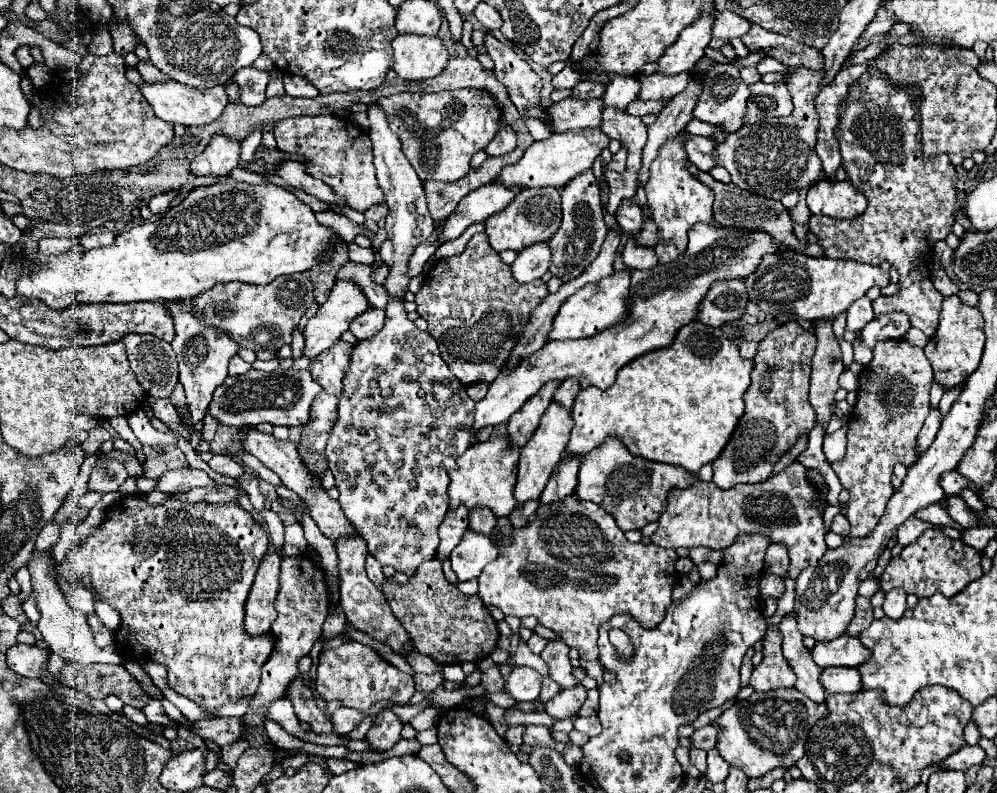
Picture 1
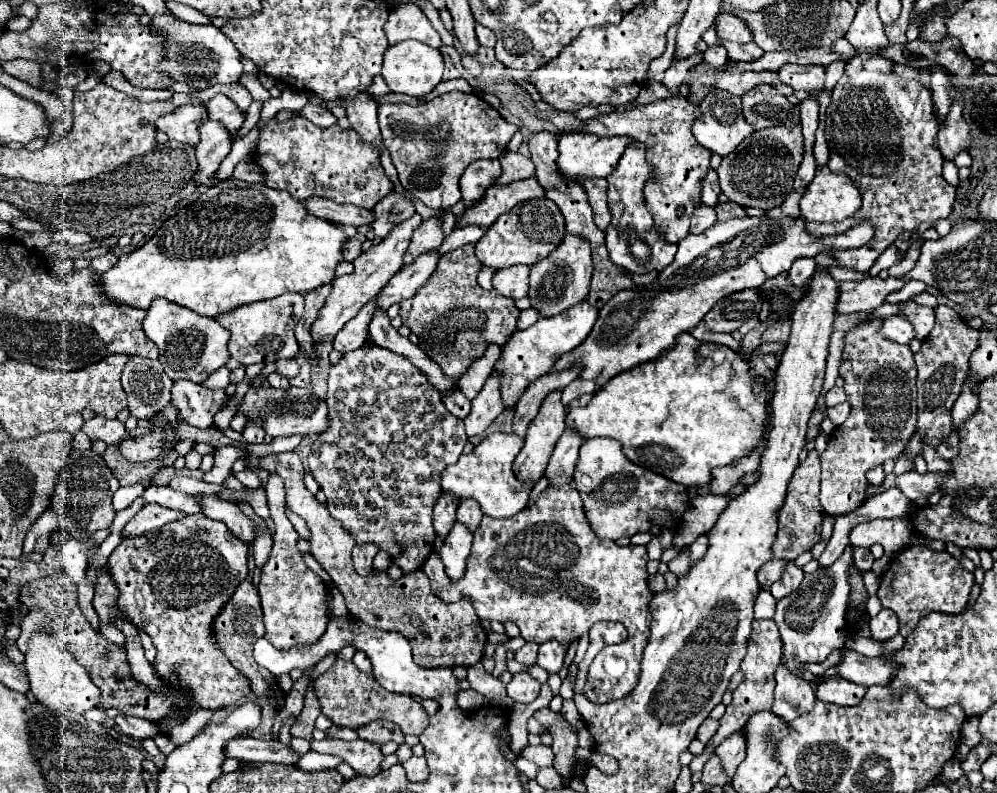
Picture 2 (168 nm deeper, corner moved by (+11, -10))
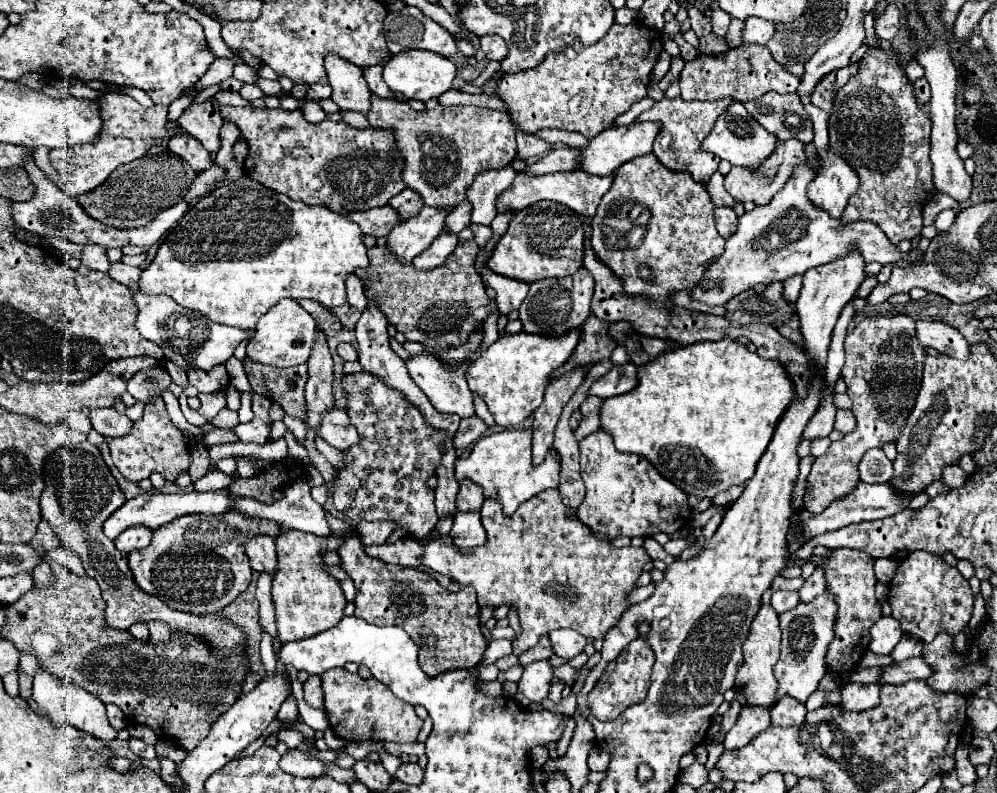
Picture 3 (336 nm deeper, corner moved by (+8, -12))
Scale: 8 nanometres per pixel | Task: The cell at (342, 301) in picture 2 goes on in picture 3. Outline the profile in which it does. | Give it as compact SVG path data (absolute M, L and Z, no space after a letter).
M423 206L415 218L397 224L387 236L387 250L391 256L399 262L411 262L419 256L443 232L445 214L447 212L441 208Z

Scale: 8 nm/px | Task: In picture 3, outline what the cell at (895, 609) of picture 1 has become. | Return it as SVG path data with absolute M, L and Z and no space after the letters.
M883 616L871 626L869 650L875 654L891 654L895 644L901 640L903 630L893 616Z

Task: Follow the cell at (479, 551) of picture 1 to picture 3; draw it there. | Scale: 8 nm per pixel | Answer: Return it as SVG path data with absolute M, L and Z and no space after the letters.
M457 512L453 528L449 532L457 548L471 548L485 544L487 536L479 520L479 512Z

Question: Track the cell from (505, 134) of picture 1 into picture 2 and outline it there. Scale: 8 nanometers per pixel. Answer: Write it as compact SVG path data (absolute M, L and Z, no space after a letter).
M478 160L472 162L462 178L460 178L460 192L466 206L476 204L480 196L484 196L484 190L494 184L494 180L500 176L500 162L498 160Z

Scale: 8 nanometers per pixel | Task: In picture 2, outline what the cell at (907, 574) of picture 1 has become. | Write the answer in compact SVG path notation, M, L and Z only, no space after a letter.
M912 544L906 550L902 550L890 562L890 568L882 574L878 598L880 598L884 608L890 608L890 610L896 612L896 616L900 620L900 634L908 636L914 630L914 626L918 624L918 620L924 618L930 612L942 612L942 614L960 614L960 612L964 612L972 586L974 586L974 574L968 572L966 568L962 568L962 564L954 556L950 556L948 552L936 552L936 550L926 548L922 544Z

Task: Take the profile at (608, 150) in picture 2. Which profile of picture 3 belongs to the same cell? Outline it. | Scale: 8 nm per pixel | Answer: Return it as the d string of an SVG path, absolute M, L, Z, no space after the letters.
M637 122L637 124L629 124L629 126L621 126L621 128L607 128L601 134L589 138L589 144L585 148L579 148L577 164L587 174L611 176L627 160L651 152L657 132L659 132L659 124L655 124L655 122Z

